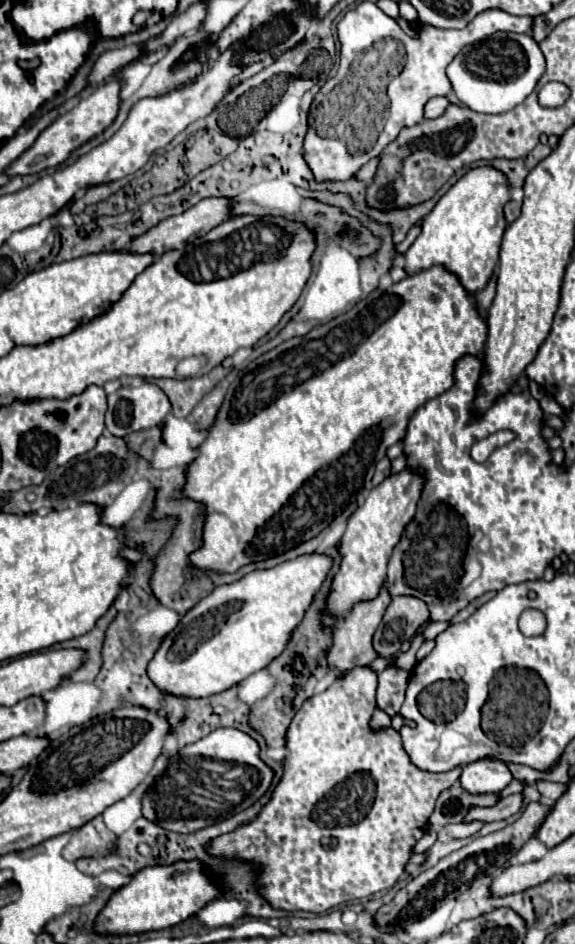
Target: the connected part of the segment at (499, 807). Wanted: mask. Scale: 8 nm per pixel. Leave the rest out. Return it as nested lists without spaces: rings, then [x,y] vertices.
[[[510,794],[506,798],[502,798],[496,806],[492,808],[474,808],[468,812],[468,816],[464,820],[484,820],[484,822],[494,822],[494,820],[506,820],[508,816],[516,814],[522,808],[524,802],[524,794]]]

